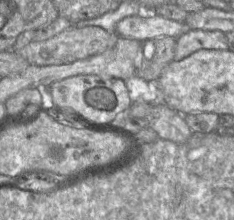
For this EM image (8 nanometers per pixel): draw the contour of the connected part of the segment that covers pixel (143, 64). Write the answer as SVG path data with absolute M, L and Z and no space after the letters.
M156 37L141 42L136 76L147 82L156 82L170 62L174 61L176 38Z

